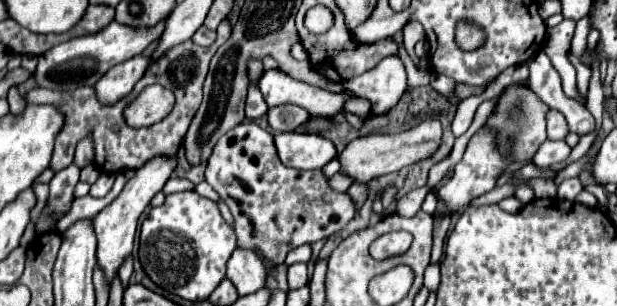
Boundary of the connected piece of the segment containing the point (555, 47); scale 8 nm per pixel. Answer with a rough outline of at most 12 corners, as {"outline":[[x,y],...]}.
{"outline":[[576,21],[548,29],[542,49],[562,77],[564,93],[580,101],[568,61]]}

